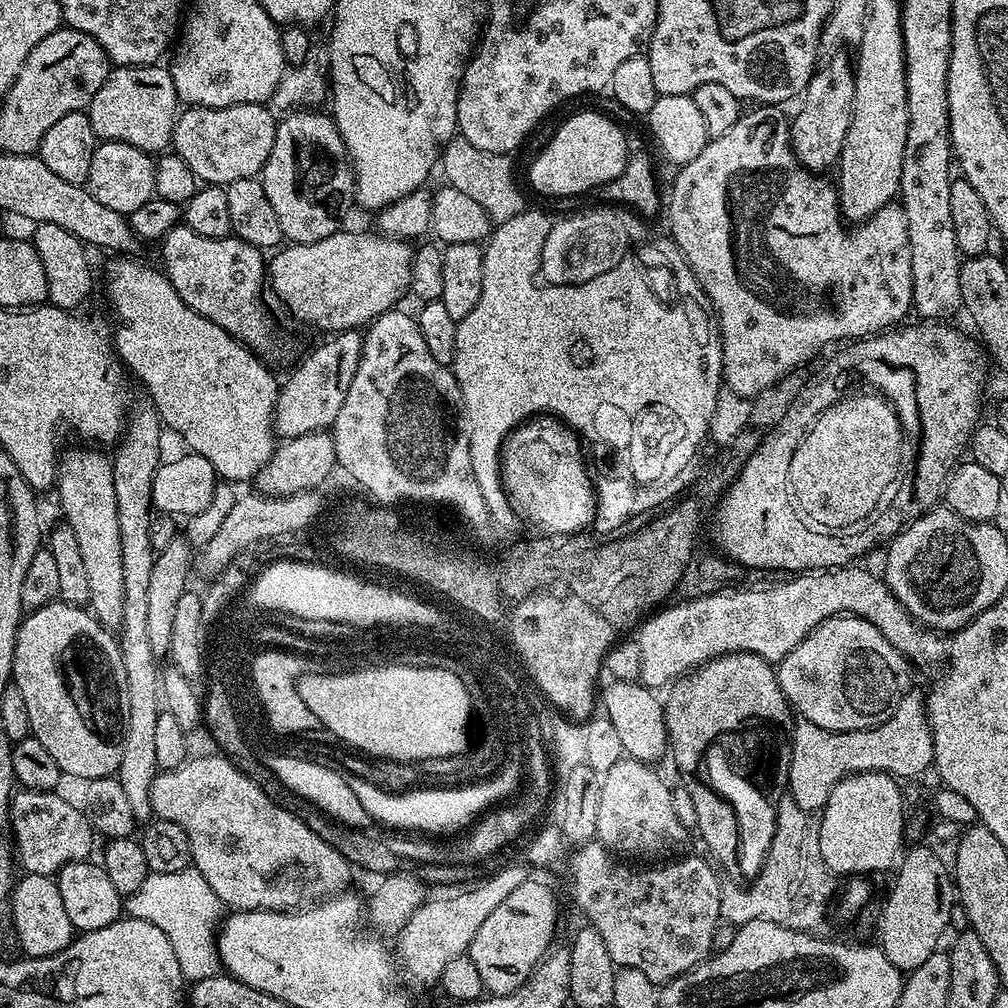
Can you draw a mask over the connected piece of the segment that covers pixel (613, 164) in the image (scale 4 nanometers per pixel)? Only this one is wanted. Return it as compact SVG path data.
M576 112L537 154L528 168L528 180L544 196L580 196L591 188L603 189L606 182L618 178L626 166L628 138L608 116L600 112Z

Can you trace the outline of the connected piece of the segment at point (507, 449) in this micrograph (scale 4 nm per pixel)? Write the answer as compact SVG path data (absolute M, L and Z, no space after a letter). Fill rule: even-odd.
M537 414L524 421L504 440L500 451L500 470L504 492L511 509L521 520L542 534L575 534L585 531L594 523L596 494L589 478L589 471L580 456L579 435L557 416Z

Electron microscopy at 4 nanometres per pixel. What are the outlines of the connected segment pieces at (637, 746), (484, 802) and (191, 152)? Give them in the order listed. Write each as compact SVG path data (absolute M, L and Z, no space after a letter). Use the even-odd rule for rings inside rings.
M614 680L607 686L609 688L602 692L602 708L618 730L623 755L649 766L655 765L655 760L660 760L663 756L665 759L669 746L661 697L656 697L659 695L653 689L630 680Z
M514 748L508 760L497 769L492 776L481 781L459 787L421 787L411 789L401 794L392 794L376 787L374 783L362 777L347 775L346 780L350 789L356 795L357 807L364 810L375 823L394 829L411 832L418 830L420 834L435 836L434 834L451 834L463 831L469 827L480 815L489 811L498 801L500 791L504 792L513 782L519 783L523 775L524 754L521 749Z
M235 104L225 108L185 107L176 117L171 147L205 185L227 186L242 178L256 178L264 170L276 137L277 117L264 104Z

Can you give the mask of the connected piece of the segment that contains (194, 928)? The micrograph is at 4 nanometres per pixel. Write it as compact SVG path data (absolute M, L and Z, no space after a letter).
M189 866L174 870L174 874L151 873L134 894L126 897L126 912L133 920L145 920L158 926L158 930L170 938L185 981L195 982L217 975L221 963L216 954L215 935L222 920L222 905L218 894L210 890L210 882L202 878L197 868Z

